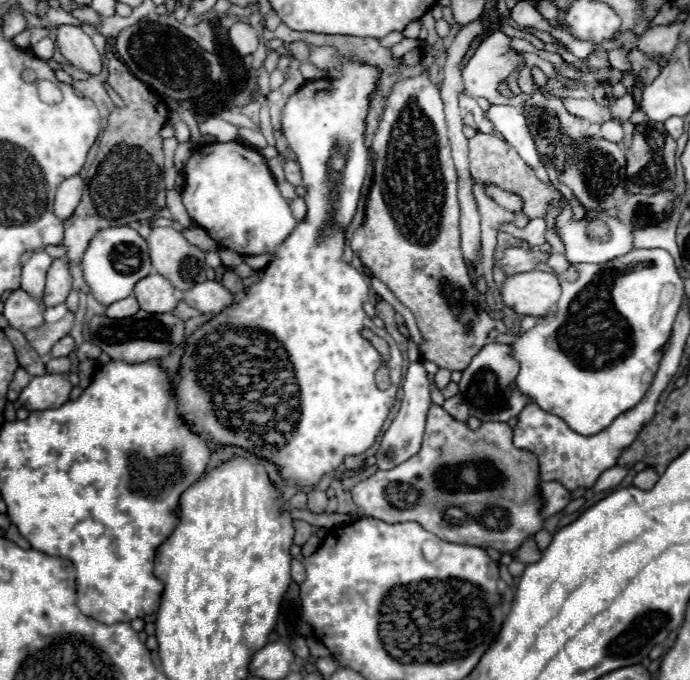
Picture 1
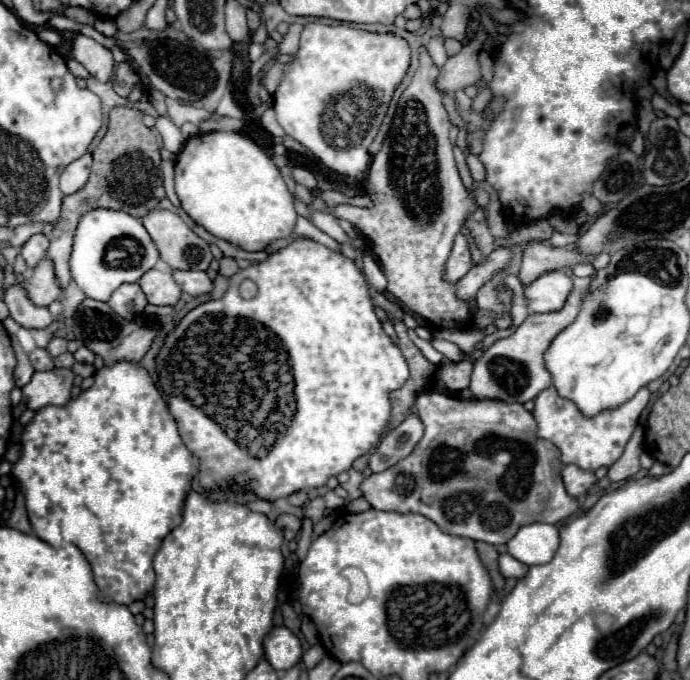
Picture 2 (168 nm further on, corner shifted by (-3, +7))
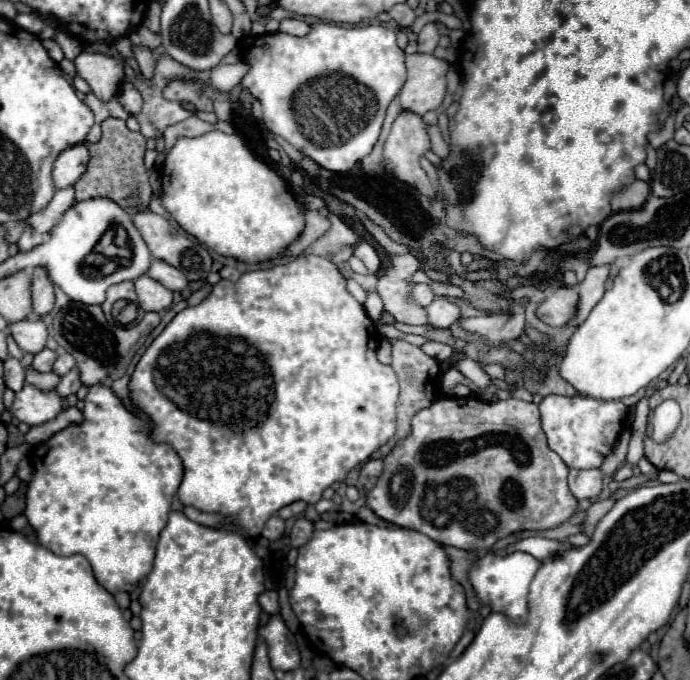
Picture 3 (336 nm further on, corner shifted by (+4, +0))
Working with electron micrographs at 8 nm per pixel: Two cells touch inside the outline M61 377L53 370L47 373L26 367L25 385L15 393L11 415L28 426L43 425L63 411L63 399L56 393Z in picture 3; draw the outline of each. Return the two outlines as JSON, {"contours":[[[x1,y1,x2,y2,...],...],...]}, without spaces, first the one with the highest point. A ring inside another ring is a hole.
{"contours":[[[26,367,25,384,33,385,33,387,37,387,40,391,55,391,60,381,61,377,54,373,53,370,47,373,40,373,34,371,34,368]],[[25,384,15,393,11,415,28,426,43,425,56,418,63,411,63,399,55,391,40,391,33,385]]]}

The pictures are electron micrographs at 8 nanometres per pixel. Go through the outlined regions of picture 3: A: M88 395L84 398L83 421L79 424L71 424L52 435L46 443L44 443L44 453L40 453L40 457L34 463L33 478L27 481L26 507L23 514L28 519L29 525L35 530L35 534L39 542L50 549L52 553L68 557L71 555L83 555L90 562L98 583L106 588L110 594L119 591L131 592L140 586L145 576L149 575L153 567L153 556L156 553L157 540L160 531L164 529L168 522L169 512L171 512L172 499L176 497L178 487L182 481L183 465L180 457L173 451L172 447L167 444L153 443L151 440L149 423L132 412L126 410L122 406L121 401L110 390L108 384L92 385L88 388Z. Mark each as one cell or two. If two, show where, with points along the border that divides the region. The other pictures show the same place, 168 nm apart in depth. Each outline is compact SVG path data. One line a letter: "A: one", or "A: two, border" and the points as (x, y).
A: one

